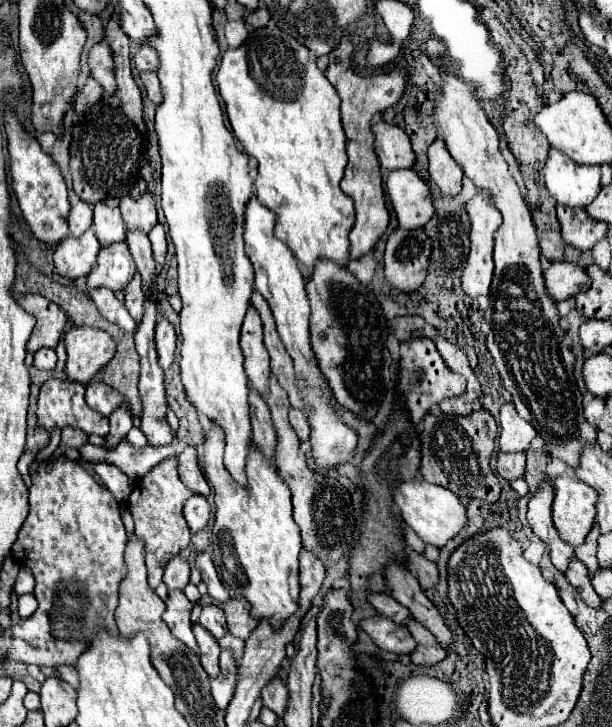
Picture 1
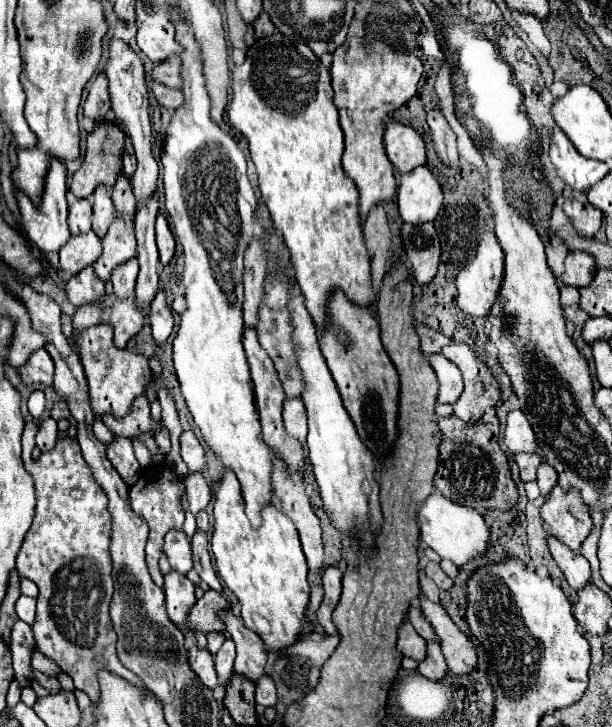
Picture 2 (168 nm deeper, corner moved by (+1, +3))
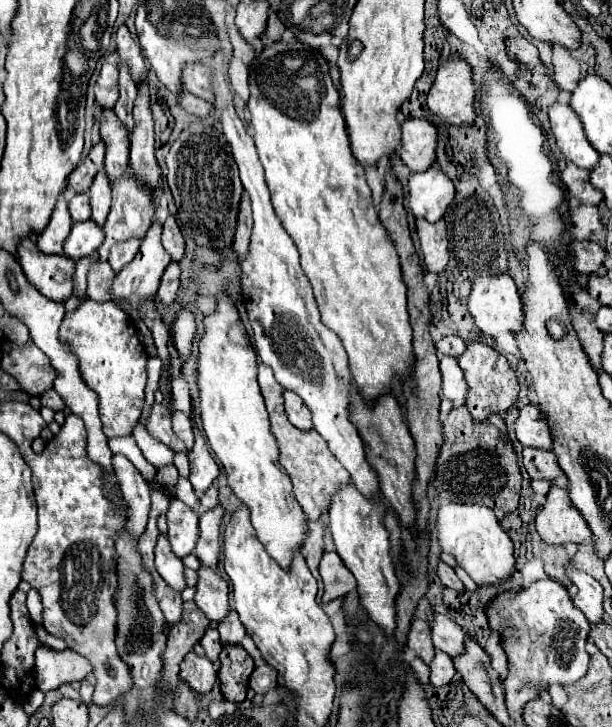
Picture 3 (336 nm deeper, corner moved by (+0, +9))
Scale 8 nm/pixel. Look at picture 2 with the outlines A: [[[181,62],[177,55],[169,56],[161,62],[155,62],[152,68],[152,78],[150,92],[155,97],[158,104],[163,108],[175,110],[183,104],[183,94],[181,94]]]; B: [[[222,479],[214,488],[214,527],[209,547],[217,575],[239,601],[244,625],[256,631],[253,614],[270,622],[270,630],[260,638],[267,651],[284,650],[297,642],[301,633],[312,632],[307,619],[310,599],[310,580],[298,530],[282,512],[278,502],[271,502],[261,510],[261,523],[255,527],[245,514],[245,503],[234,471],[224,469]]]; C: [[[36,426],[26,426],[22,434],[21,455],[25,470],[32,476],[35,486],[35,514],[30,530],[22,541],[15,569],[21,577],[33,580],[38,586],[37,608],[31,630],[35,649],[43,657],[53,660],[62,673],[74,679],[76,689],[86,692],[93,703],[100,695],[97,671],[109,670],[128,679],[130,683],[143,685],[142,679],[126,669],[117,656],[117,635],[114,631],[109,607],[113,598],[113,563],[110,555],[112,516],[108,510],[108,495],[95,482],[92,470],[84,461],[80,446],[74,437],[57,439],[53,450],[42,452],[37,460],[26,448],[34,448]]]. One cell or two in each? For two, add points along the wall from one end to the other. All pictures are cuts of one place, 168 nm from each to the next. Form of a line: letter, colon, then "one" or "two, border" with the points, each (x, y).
A: two, border (154, 81), (156, 80), (165, 85), (180, 89)
B: one
C: one

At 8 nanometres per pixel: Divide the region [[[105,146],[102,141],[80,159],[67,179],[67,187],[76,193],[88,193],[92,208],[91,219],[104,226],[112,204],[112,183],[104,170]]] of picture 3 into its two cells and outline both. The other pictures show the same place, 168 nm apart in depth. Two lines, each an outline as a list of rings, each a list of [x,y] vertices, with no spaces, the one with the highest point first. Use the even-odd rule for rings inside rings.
[[[102,141],[93,145],[91,152],[80,159],[67,179],[67,187],[76,193],[89,193],[93,179],[104,169],[105,146]]]
[[[103,169],[93,179],[88,195],[92,208],[91,219],[104,226],[112,204],[112,183]]]

